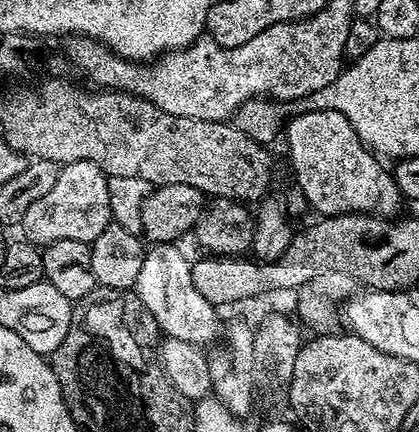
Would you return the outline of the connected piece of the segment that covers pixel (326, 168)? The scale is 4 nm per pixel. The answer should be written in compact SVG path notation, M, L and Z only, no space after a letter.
M332 106L322 112L305 112L301 120L288 121L287 130L301 140L289 144L289 160L297 175L297 184L305 200L322 217L359 212L380 216L396 217L403 195L394 175L362 142L347 118Z

